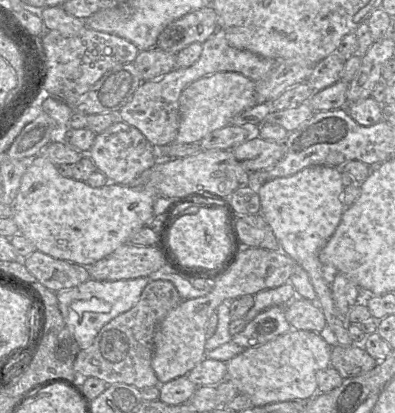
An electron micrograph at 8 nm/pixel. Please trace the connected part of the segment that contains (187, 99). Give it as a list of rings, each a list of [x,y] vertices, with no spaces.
[[[223,71],[202,77],[180,94],[180,124],[174,142],[200,142],[206,135],[229,125],[235,116],[256,104],[256,82],[241,73]]]

